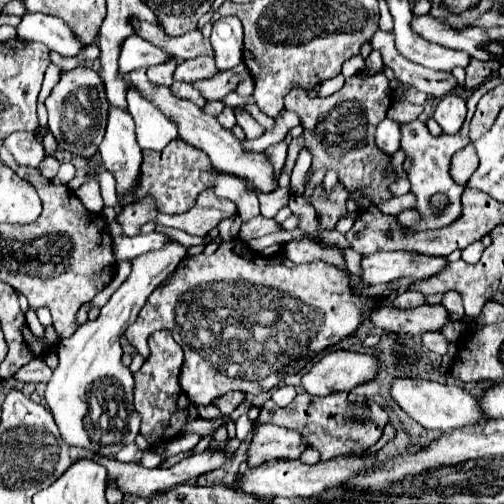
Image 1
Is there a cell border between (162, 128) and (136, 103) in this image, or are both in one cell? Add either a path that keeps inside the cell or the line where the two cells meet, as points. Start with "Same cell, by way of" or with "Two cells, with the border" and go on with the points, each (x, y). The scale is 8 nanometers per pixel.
Same cell, by way of (147, 117)

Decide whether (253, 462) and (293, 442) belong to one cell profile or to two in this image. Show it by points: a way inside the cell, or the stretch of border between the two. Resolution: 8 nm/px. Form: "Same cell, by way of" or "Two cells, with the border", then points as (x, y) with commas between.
Same cell, by way of (292, 440)

